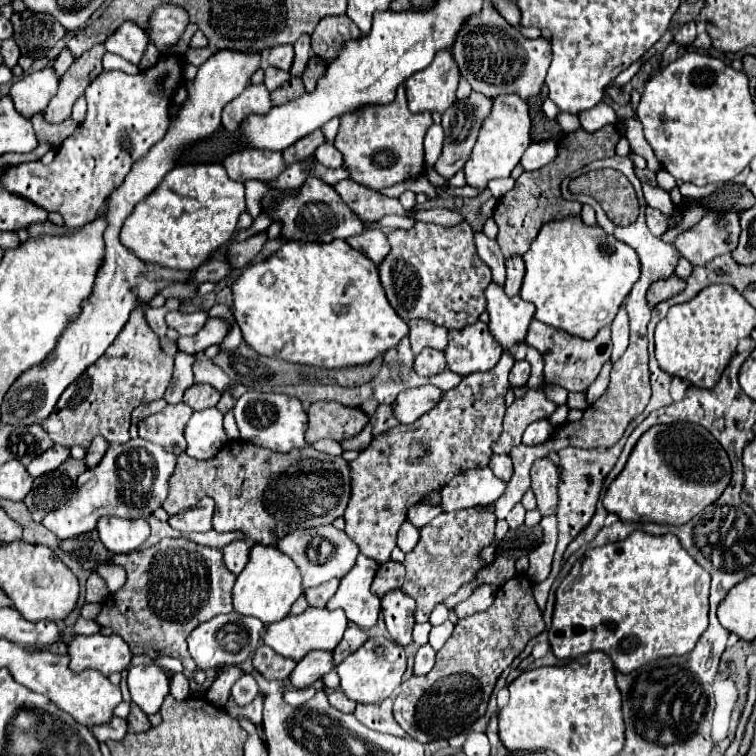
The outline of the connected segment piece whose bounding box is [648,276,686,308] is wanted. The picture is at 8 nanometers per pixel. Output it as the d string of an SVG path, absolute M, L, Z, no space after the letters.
M670 276L666 280L654 282L650 286L650 290L648 290L648 304L650 304L650 308L654 308L662 300L668 300L668 298L680 294L684 290L684 286L686 286L686 282L680 280L678 276Z

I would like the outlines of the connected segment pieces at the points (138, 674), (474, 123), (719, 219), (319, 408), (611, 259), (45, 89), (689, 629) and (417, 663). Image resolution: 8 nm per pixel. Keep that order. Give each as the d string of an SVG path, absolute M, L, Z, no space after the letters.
M130 666L128 668L128 688L132 702L136 702L142 712L156 714L168 694L168 676L158 666Z
M472 92L468 100L454 102L454 104L442 114L444 150L442 150L442 156L438 158L438 162L434 164L434 170L436 170L444 180L450 180L458 170L464 168L464 164L466 164L466 160L470 158L470 152L472 152L472 148L474 148L474 142L476 142L476 138L478 138L480 124L482 124L482 120L490 114L490 108L492 108L492 100L490 100L490 98L486 98L484 94Z
M710 212L694 228L680 234L674 246L694 266L704 266L716 256L730 254L738 246L740 222L736 212Z
M314 402L308 408L308 430L306 444L322 438L342 442L356 436L366 424L368 416L360 408L350 408L340 402Z
M568 216L564 220L544 224L538 238L530 244L522 260L526 264L526 276L520 288L520 298L536 306L534 318L584 340L592 340L600 328L612 324L618 308L632 290L636 278L640 276L638 254L632 248L612 236L606 236L604 230L598 226L582 224L578 216Z
M44 68L40 72L28 74L16 80L10 88L10 96L14 108L24 116L32 118L34 114L42 114L50 102L50 98L58 90L58 78L52 68Z
M636 530L620 542L588 550L584 560L574 564L570 574L562 580L556 590L552 628L548 632L550 648L560 660L602 650L620 672L632 672L656 658L688 654L708 628L708 588L710 574L696 564L674 534L652 536L644 530Z
M430 644L420 646L418 652L416 652L416 660L414 660L414 674L416 676L428 674L432 670L432 666L434 666L434 656L436 656L436 652L434 652L434 648Z

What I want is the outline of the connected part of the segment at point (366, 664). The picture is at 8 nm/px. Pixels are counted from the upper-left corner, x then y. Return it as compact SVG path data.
M384 636L368 638L364 646L360 646L354 654L350 654L344 662L340 662L340 666L336 666L336 672L340 674L342 680L340 684L342 692L358 704L380 704L382 700L392 696L392 692L402 682L404 670L406 670L404 648Z

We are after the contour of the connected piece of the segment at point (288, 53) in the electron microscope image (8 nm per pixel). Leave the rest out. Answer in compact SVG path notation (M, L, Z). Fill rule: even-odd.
M276 46L270 50L270 56L268 56L268 64L274 66L274 68L280 68L280 70L290 70L292 66L292 58L294 58L294 48L292 46Z

